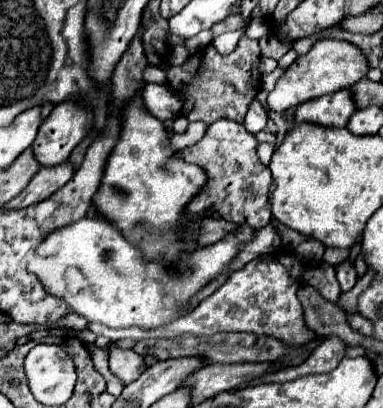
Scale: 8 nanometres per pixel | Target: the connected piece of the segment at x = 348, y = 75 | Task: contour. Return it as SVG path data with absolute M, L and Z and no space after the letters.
M327 38L315 42L315 46L305 54L299 56L295 64L291 64L285 74L277 80L273 92L267 96L267 110L269 112L285 112L287 108L299 106L303 102L321 98L325 94L333 94L343 88L351 88L355 82L359 82L367 74L367 60L365 56L345 40Z

